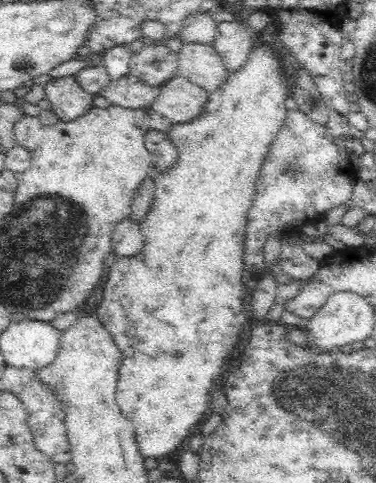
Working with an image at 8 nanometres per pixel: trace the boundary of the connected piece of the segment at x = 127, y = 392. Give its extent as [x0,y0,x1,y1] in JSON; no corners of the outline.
[95,37,289,459]

